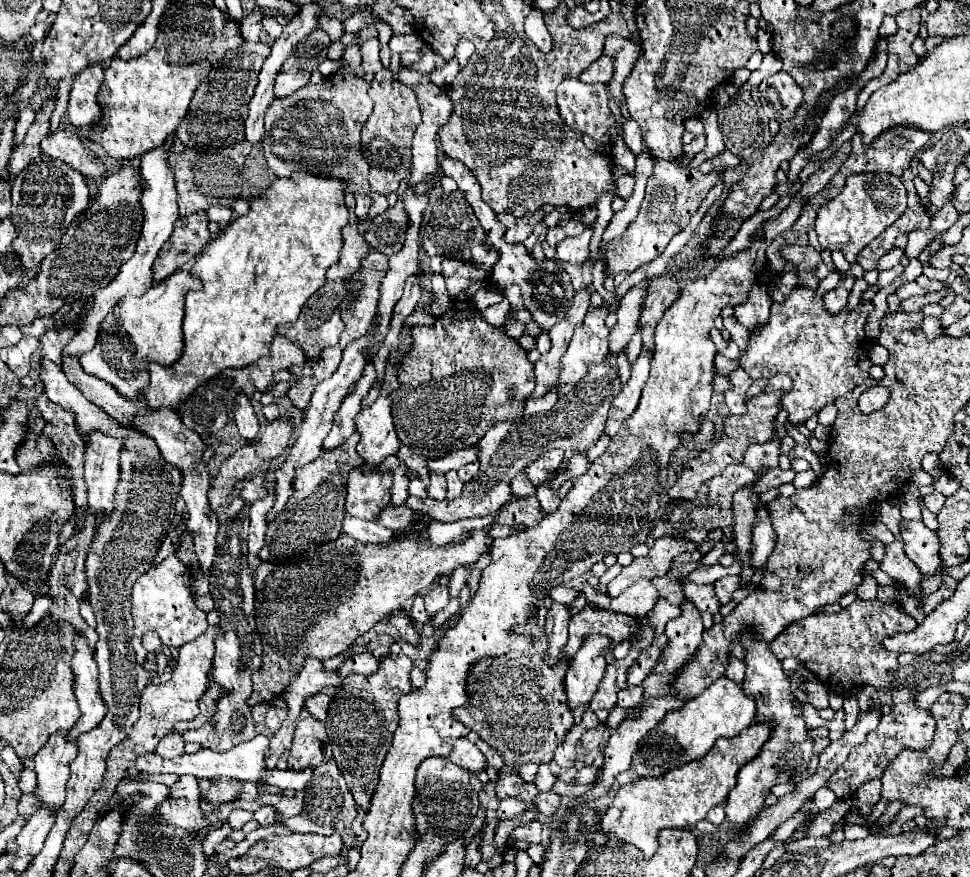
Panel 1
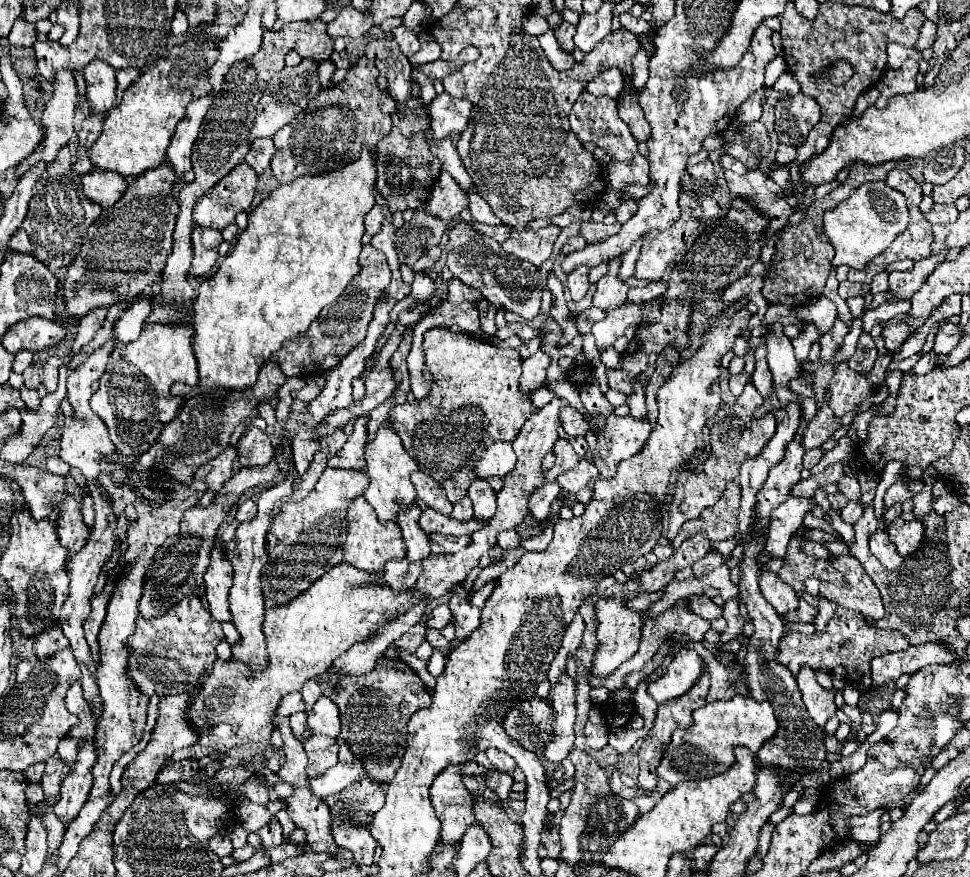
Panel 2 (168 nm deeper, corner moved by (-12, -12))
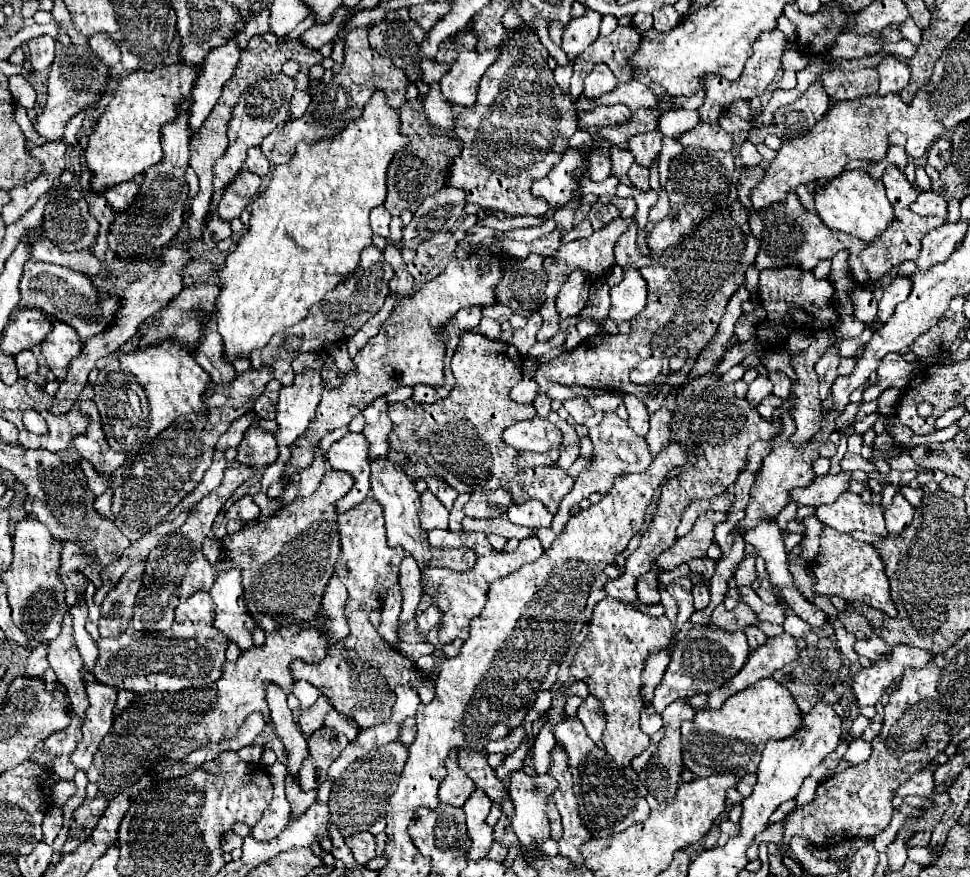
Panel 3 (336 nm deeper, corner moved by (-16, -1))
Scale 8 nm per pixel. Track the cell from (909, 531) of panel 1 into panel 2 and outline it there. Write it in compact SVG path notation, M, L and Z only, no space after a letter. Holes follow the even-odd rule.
M902 516L896 518L892 522L892 526L888 528L888 534L890 534L890 540L896 544L896 550L900 556L908 556L908 554L914 554L916 550L920 550L920 544L924 542L924 526L920 520L904 520Z

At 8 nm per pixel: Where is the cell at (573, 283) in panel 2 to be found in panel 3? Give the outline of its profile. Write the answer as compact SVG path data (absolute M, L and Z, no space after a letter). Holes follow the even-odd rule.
M574 271L566 283L562 285L558 299L556 299L556 307L562 319L574 317L578 315L586 301L588 301L588 289L590 289L590 279L586 279L586 275L582 271Z

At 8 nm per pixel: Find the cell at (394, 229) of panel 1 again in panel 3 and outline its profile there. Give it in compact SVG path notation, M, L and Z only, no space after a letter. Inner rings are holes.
M442 187L436 195L424 199L424 203L414 213L412 221L404 227L404 245L416 249L422 241L444 231L454 231L456 221L464 215L466 195L464 189Z

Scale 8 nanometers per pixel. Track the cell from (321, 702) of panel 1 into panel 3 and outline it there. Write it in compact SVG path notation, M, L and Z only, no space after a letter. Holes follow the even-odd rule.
M318 697L318 701L316 701L310 709L302 711L302 713L298 715L298 725L300 725L302 733L304 733L304 735L312 735L316 729L320 729L320 727L322 727L322 721L324 721L324 715L328 713L330 707L332 707L332 705L328 703L328 699Z

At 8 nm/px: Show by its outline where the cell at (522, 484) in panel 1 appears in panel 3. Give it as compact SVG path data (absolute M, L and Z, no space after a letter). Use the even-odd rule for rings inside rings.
M534 417L530 421L520 421L504 431L504 441L518 451L546 453L552 447L562 445L562 433L546 417Z

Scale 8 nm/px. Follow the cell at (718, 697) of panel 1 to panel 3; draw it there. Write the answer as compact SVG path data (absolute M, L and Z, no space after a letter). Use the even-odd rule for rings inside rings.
M772 677L762 679L756 685L732 695L720 709L700 709L692 721L682 723L684 765L696 777L710 777L716 773L732 773L744 777L746 773L756 773L760 763L760 751L764 751L764 745L770 739L786 739L794 735L800 723L802 723L802 711L796 707L790 691Z

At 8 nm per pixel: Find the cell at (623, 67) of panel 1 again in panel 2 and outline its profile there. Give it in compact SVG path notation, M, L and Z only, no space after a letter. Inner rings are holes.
M624 74L624 90L618 96L618 116L628 124L630 132L636 140L648 140L650 138L650 124L644 118L640 104L638 104L638 92L634 90L632 76Z

